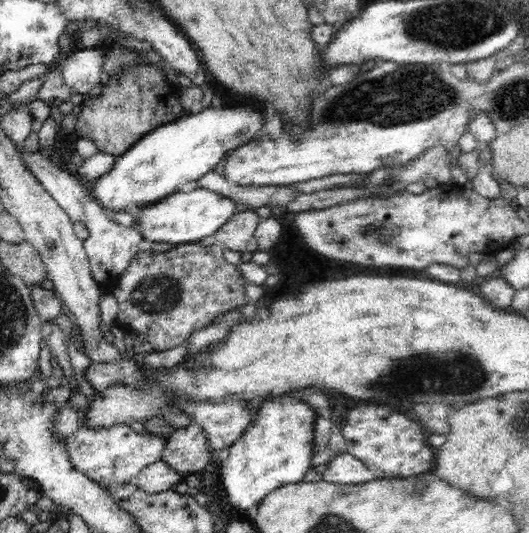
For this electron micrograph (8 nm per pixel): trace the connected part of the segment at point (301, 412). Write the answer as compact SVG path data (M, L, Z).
M281 393L265 399L241 438L231 445L229 458L222 458L221 482L229 502L241 510L257 506L270 492L303 480L312 464L315 409L303 398Z

